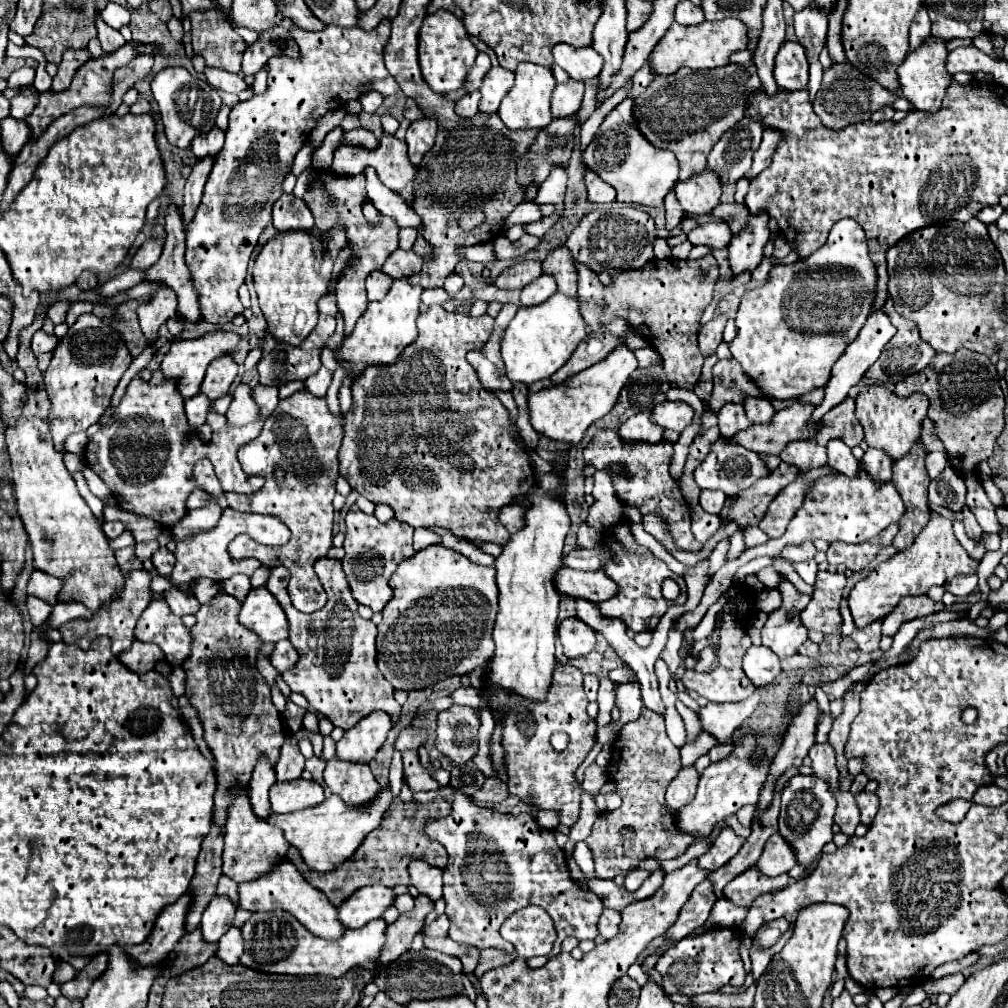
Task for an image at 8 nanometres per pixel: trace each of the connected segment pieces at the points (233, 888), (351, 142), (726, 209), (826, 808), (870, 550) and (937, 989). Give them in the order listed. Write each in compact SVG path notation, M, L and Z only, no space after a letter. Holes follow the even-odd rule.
M220 877L216 893L218 895L226 895L238 907L238 885L234 881L228 881L228 877Z
M360 127L352 129L345 133L342 138L342 144L354 147L361 147L367 150L374 150L378 147L378 141L372 131L366 131L366 129Z
M720 203L712 215L716 215L718 219L722 219L724 223L728 223L730 231L732 231L732 237L738 235L744 227L746 227L746 221L750 217L748 209L744 205L738 205L738 203Z
M796 775L796 777L792 777L790 783L788 783L788 787L786 787L784 793L782 793L782 807L780 807L780 819L778 819L778 827L780 827L780 829L778 829L778 833L780 833L780 835L784 837L784 841L792 847L792 851L794 851L794 855L796 855L796 863L802 865L806 871L810 871L810 869L814 867L814 861L818 859L822 847L824 847L828 841L833 840L834 833L832 831L832 825L834 823L834 809L836 809L836 799L832 797L832 793L830 793L830 789L828 789L828 783L826 783L826 781L820 781L820 779L816 779L816 777L810 777L810 775ZM800 791L812 793L812 795L816 797L816 801L820 803L820 809L816 811L816 819L810 823L810 827L806 829L804 835L798 835L798 833L792 831L792 829L788 827L788 823L786 823L788 807L794 803L794 799L798 797Z
M899 523L890 524L884 531L881 531L876 538L861 543L860 545L840 545L840 543L832 543L828 549L828 563L832 567L844 565L846 569L858 573L864 571L870 561L876 557L876 553L880 551L882 546L892 544L892 541L899 531Z
M956 973L956 975L952 975L952 977L944 977L944 979L940 979L940 981L934 981L934 979L926 981L926 983L924 983L924 991L926 991L928 995L930 995L932 991L934 991L934 993L954 995L954 993L960 989L962 983L964 983L964 975L962 975L962 973Z

